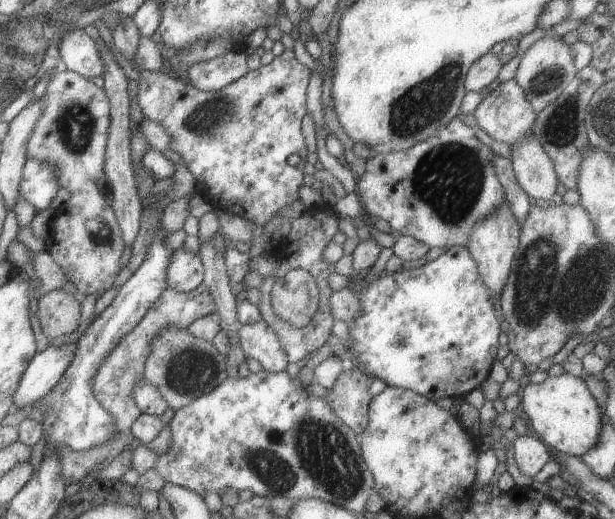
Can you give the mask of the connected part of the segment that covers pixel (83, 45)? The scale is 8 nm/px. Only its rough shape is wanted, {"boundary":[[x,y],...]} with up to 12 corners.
{"boundary":[[80,28],[59,41],[61,67],[101,77],[94,41]]}

